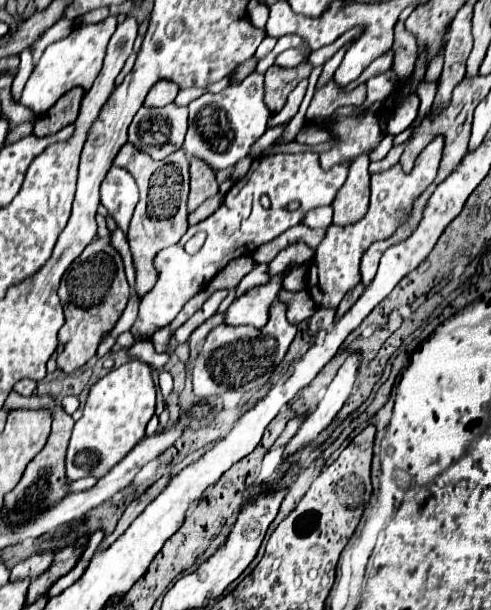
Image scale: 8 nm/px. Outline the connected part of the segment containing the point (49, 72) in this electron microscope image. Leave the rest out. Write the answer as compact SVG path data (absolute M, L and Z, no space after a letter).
M108 17L96 25L78 25L78 27L74 27L74 31L66 39L48 45L46 51L42 53L38 65L34 67L26 87L24 87L24 95L22 95L20 103L30 107L36 115L42 115L64 93L68 93L74 87L82 87L84 93L88 93L88 89L92 87L94 79L98 77L98 73L102 69L106 45L116 29L116 23L118 23L116 17Z

